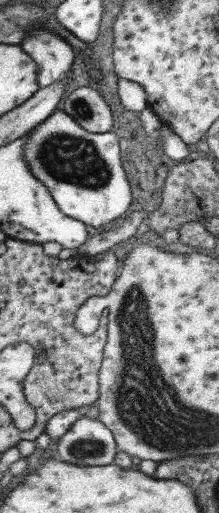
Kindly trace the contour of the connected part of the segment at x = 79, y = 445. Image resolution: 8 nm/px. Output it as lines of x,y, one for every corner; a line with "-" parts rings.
82,417
57,442
60,461
79,466
107,466
119,454
115,434
102,420

